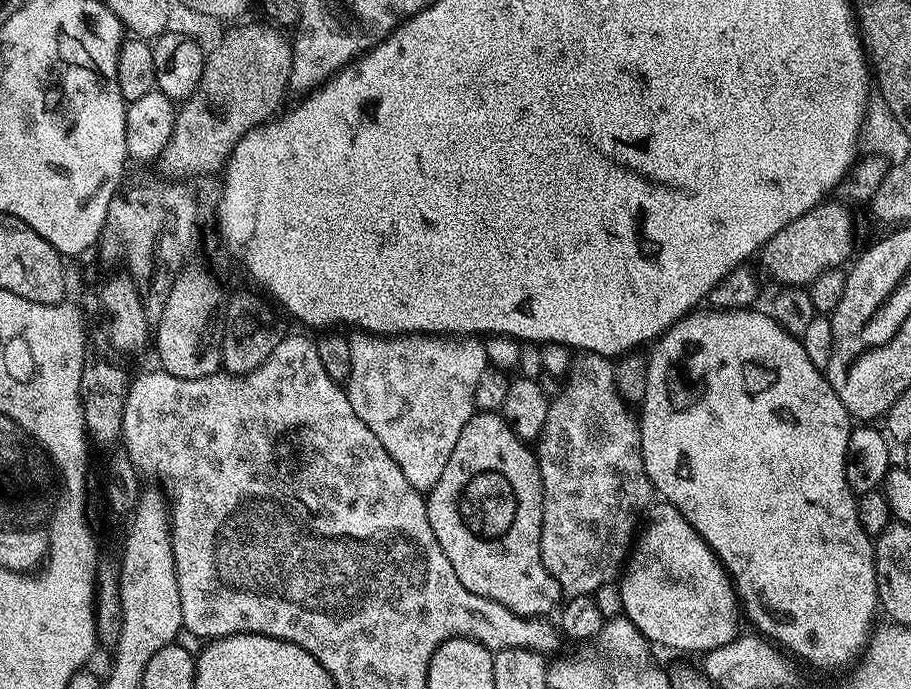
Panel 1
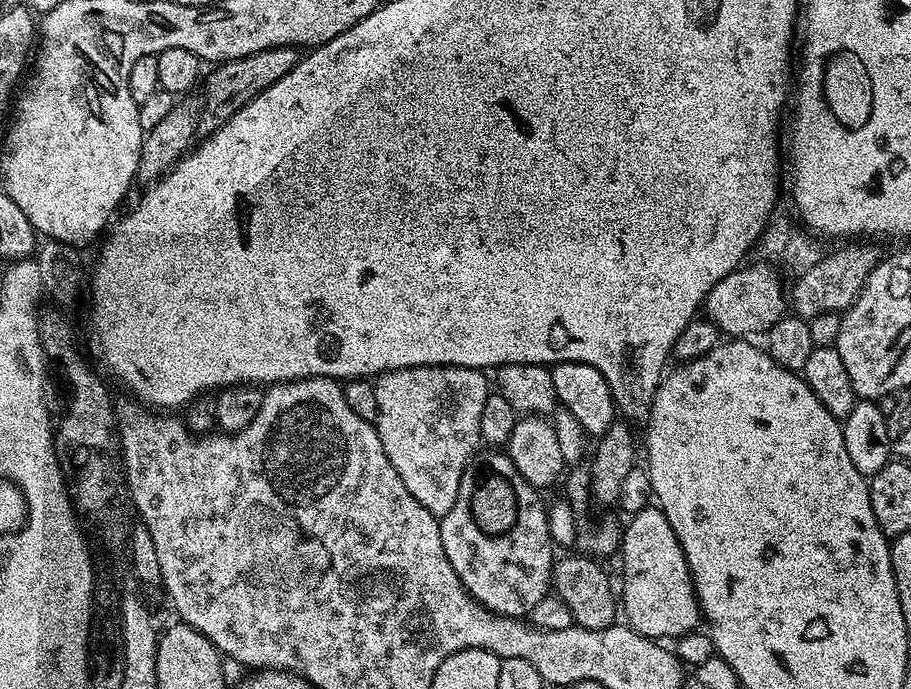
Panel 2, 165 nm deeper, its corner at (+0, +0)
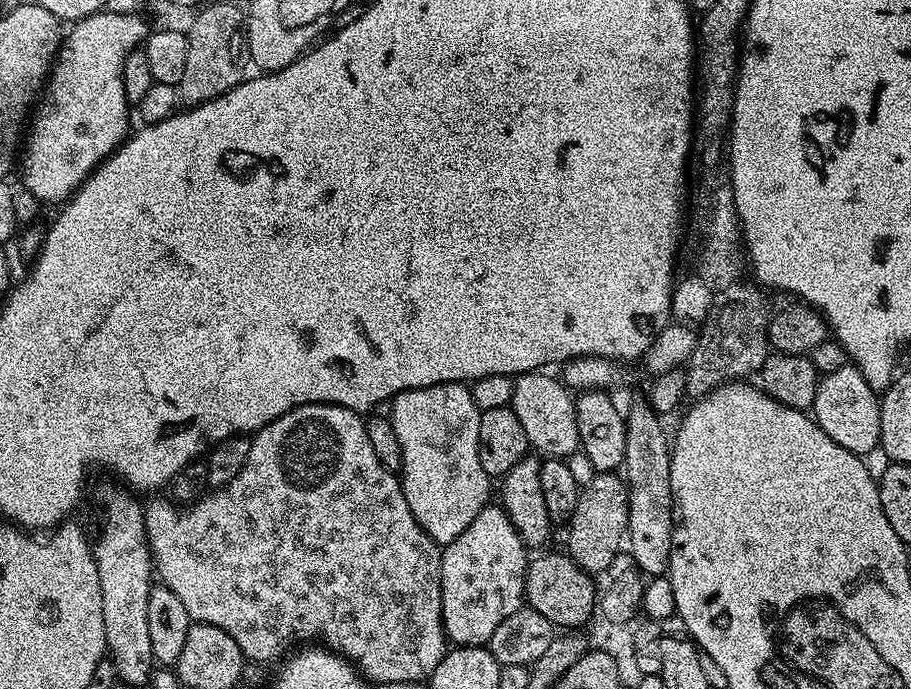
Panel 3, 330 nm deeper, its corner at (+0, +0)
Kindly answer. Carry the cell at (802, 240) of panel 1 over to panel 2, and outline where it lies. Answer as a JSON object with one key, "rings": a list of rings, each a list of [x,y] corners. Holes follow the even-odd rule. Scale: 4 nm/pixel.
{"rings":[[[767,262],[755,263],[741,266],[726,274],[726,278],[715,284],[704,299],[702,308],[707,319],[718,325],[725,337],[756,338],[759,332],[760,335],[768,333],[774,322],[778,322],[781,316],[785,315],[786,284],[784,288],[783,282],[780,281],[781,273]]]}

